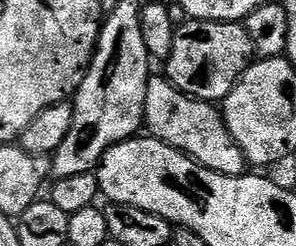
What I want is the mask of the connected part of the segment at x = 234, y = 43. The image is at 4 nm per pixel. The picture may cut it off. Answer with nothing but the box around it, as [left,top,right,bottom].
[166,21,253,101]

